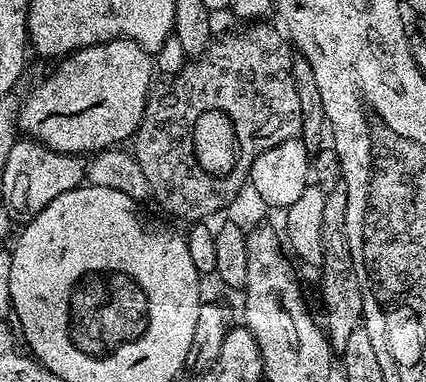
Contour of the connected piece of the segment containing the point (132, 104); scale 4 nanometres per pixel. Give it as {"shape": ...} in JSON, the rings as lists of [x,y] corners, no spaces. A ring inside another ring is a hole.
{"shape":[[[108,40],[105,44],[80,48],[58,64],[61,65],[46,80],[39,81],[20,105],[17,127],[28,139],[44,144],[53,152],[81,156],[85,152],[104,152],[106,148],[128,141],[136,133],[151,95],[149,83],[155,77],[155,60],[150,53],[144,52],[134,40]]]}

